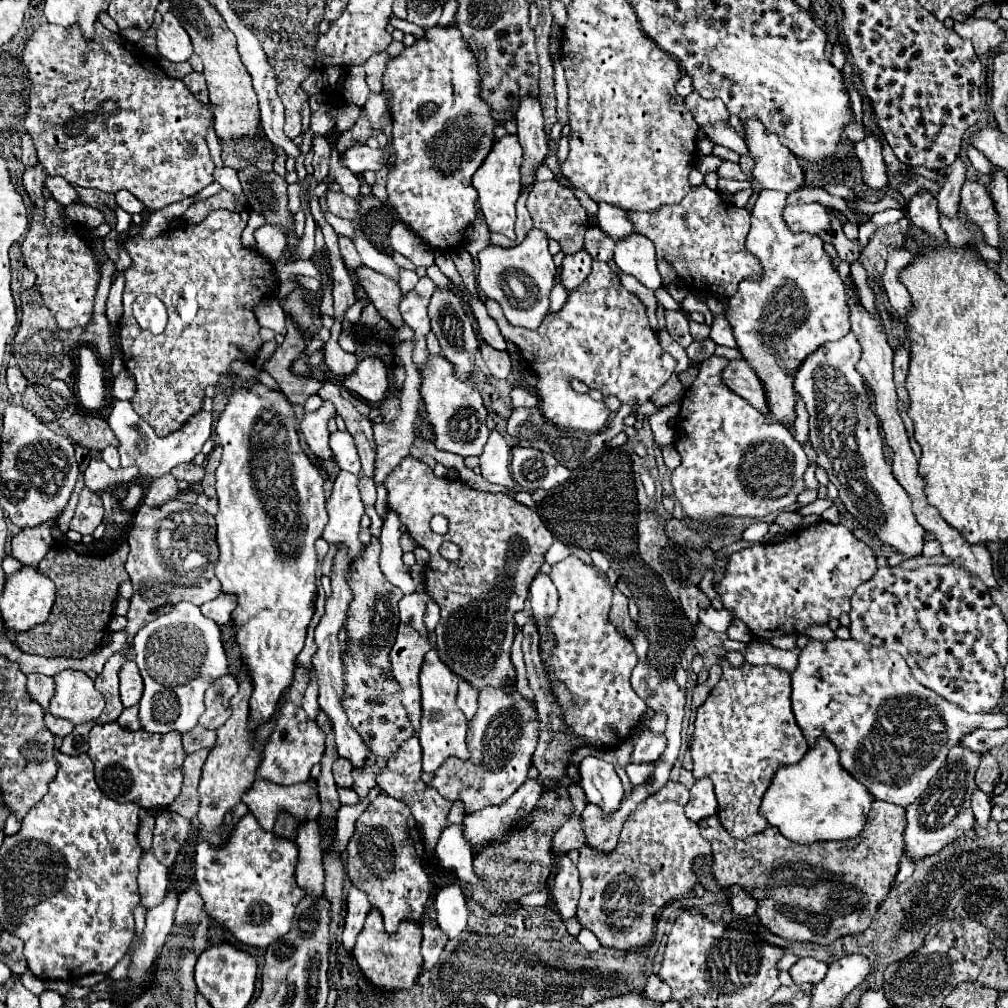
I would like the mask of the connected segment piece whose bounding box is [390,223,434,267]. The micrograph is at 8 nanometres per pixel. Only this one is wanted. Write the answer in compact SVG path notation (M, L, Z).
M396 223L392 227L390 245L394 251L408 257L414 265L424 265L424 267L434 265L432 249L428 249L428 245L424 245L424 241L420 241L420 237L416 237L404 223Z

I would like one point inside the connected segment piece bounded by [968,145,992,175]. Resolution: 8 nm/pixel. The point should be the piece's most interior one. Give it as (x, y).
(978, 160)

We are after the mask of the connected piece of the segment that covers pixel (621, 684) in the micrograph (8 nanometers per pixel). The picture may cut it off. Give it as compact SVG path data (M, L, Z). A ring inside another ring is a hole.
M566 557L564 561L552 567L550 579L554 581L560 593L560 607L554 619L550 621L550 627L558 639L558 647L554 649L554 655L548 661L544 661L544 669L548 671L552 689L558 695L558 701L564 709L564 717L570 731L578 737L584 737L588 741L588 747L616 747L630 737L632 729L640 723L642 715L646 713L646 703L634 693L630 685L630 673L638 663L634 645L626 637L622 637L610 623L608 611L612 601L612 589L592 565L576 557Z

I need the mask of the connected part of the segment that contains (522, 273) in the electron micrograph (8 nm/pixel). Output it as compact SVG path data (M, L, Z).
M530 229L516 247L488 245L478 255L476 279L482 293L500 303L510 325L536 329L550 309L550 291L556 283L556 265L548 253L548 239L538 229Z

